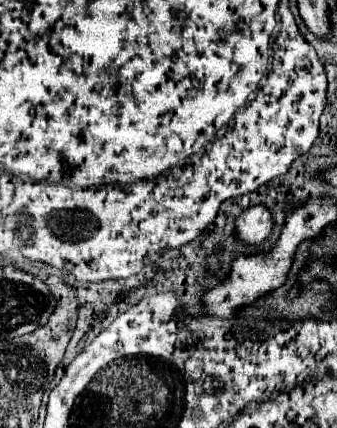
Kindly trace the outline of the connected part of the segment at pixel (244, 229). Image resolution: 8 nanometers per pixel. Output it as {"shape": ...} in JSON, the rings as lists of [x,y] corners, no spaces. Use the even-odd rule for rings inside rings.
{"shape":[[[254,205],[236,219],[238,239],[246,243],[260,243],[270,235],[270,231],[272,231],[272,215],[264,205]]]}

